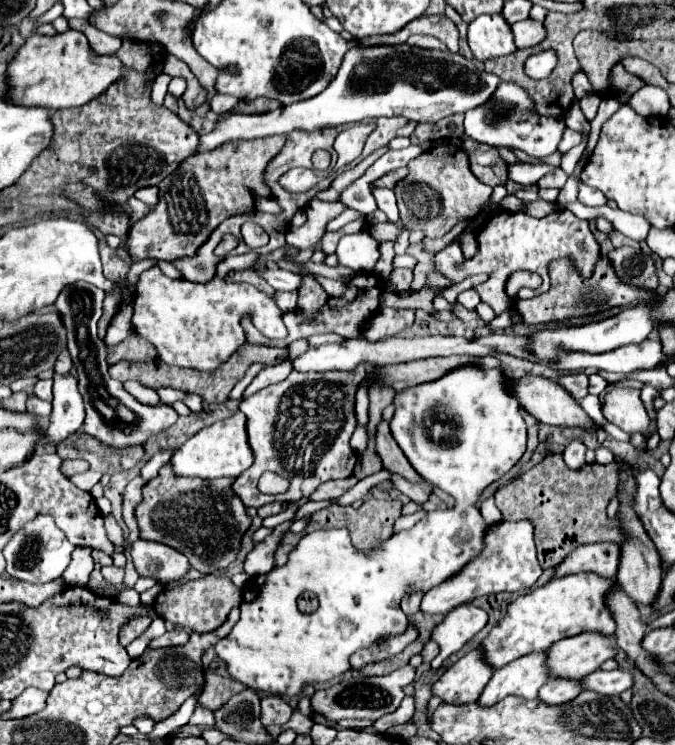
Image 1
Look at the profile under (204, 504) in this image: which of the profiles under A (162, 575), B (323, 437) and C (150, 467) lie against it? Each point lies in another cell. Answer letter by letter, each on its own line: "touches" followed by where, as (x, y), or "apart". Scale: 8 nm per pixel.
A: touches (171, 547)
B: touches (238, 495)
C: touches (157, 473)

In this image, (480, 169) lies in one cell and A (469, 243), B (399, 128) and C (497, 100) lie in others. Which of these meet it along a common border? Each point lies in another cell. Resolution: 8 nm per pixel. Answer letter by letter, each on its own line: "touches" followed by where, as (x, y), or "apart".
A: apart
B: apart
C: touches (481, 142)

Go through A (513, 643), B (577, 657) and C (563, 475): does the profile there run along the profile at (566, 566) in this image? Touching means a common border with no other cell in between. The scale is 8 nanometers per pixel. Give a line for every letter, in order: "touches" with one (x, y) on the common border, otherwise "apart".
A: touches (585, 571)
B: apart
C: touches (583, 544)

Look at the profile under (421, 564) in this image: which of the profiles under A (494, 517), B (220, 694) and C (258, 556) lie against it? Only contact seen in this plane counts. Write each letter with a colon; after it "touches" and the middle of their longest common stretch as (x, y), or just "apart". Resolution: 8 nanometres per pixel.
A: touches (483, 517)
B: touches (239, 681)
C: touches (263, 573)

